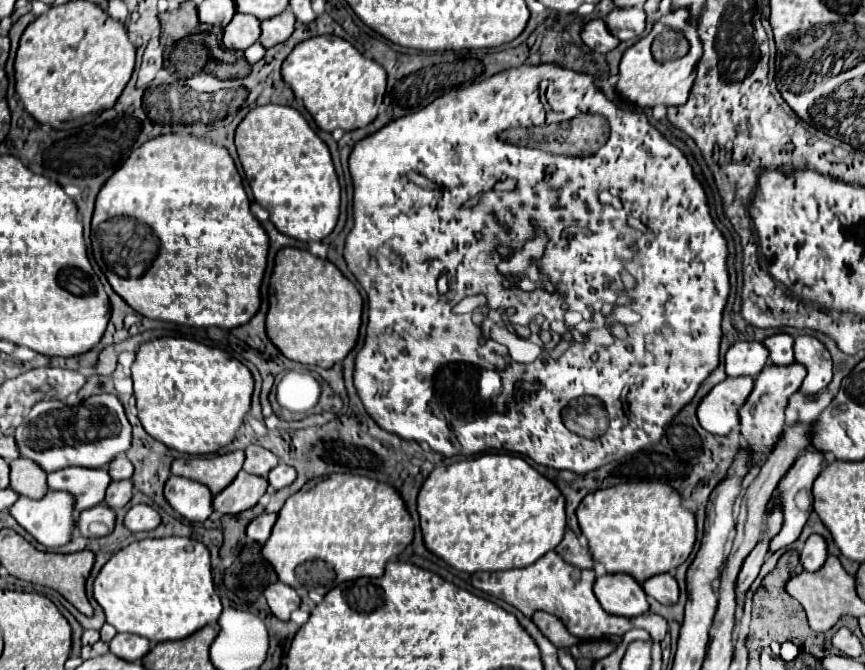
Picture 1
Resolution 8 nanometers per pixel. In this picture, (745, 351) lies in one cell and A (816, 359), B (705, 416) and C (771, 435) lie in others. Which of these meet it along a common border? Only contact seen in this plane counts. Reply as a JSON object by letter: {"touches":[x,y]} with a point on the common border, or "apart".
{"A":"apart","B":{"touches":[741,376]},"C":{"touches":[761,371]}}

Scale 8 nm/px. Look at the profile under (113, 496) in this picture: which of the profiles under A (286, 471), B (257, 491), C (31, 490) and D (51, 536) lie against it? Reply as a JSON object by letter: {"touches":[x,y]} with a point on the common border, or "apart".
{"A":"apart","B":"apart","C":"apart","D":"apart"}

